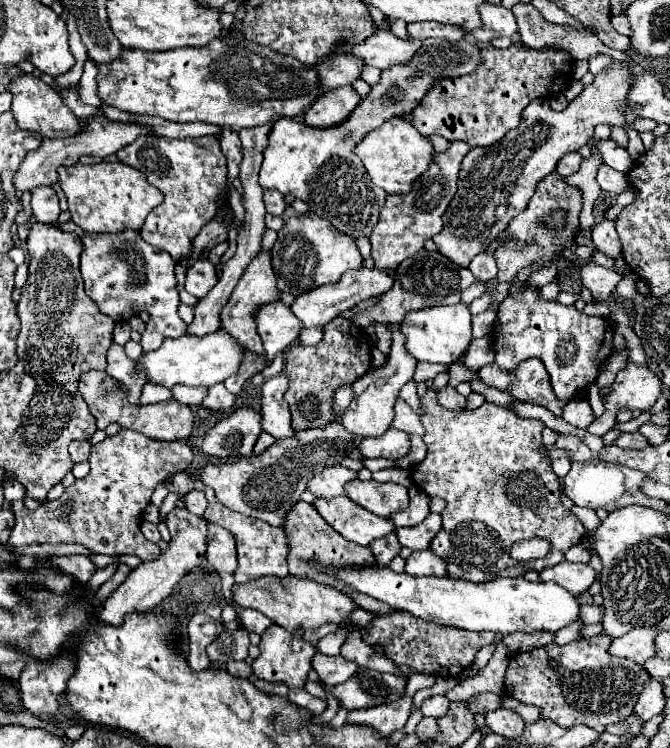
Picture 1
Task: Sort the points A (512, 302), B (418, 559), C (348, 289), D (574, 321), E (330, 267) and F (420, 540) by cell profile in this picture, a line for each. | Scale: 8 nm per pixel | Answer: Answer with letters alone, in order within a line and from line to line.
A D
B
C
E
F

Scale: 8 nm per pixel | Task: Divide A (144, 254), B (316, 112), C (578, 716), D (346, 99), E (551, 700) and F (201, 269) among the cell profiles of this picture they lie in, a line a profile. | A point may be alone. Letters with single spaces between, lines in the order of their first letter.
A
B D
C E
F

